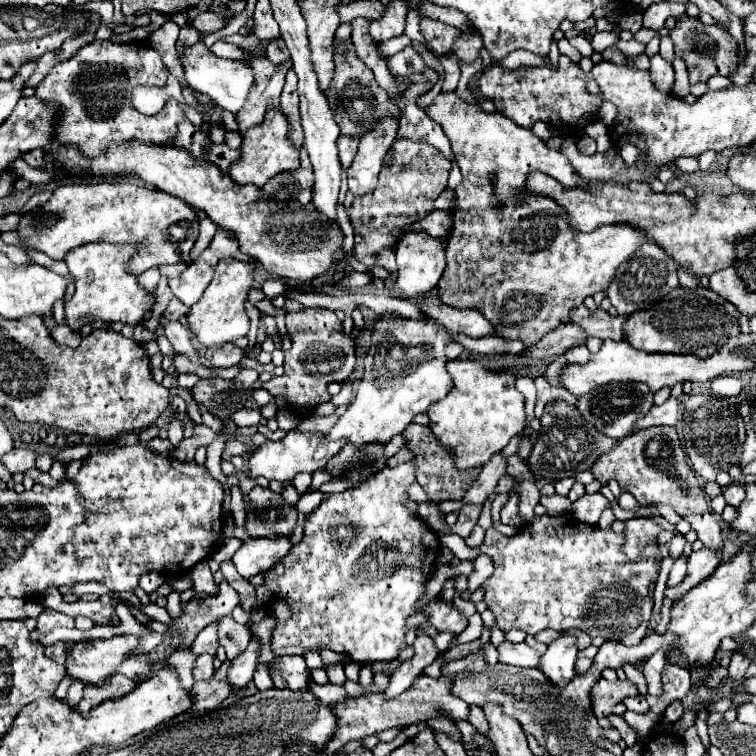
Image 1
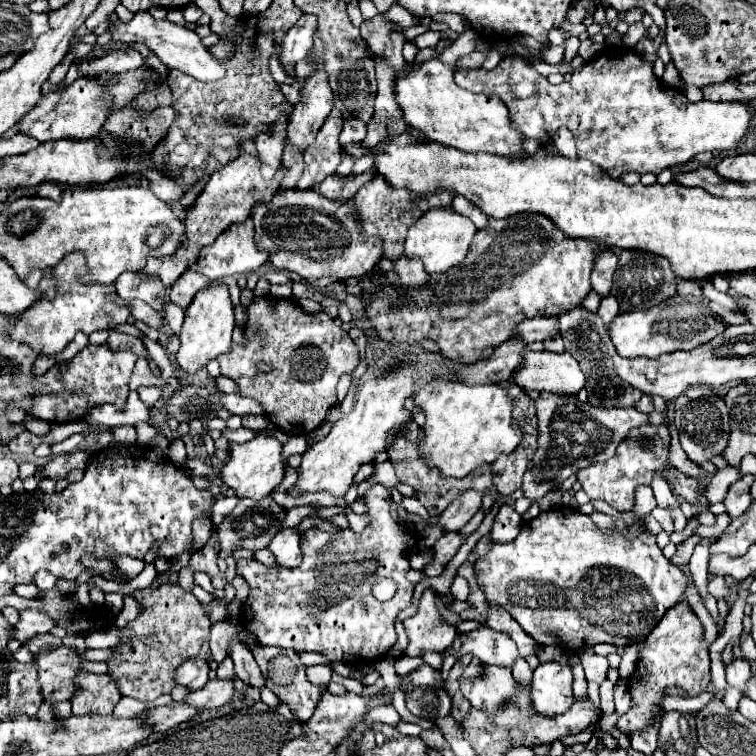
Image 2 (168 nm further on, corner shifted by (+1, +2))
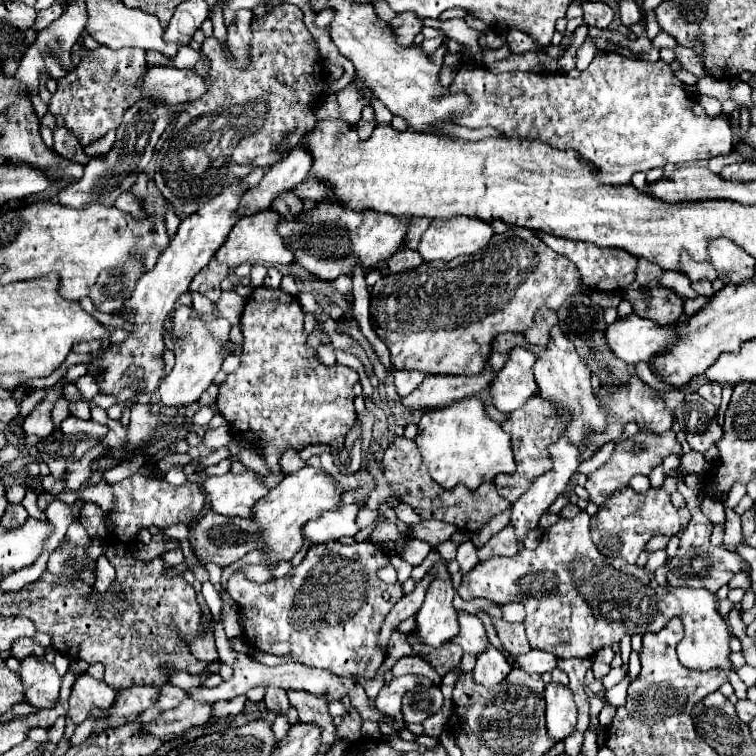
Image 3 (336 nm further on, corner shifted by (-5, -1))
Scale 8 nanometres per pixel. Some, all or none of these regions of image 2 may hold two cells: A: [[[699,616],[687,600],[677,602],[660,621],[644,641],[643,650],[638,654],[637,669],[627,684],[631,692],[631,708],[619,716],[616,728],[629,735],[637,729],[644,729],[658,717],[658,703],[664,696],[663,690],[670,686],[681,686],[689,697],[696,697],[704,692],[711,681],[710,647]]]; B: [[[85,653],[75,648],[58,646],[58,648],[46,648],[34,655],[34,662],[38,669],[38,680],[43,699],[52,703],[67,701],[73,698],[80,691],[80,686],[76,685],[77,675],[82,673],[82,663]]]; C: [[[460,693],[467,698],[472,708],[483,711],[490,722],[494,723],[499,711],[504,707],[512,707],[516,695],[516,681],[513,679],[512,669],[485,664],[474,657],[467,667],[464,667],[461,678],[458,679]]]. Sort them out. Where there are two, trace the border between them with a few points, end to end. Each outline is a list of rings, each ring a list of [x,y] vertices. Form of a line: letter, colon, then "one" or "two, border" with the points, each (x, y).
A: one
B: one
C: two, border (488, 665), (483, 673), (476, 678), (471, 680), (461, 678)

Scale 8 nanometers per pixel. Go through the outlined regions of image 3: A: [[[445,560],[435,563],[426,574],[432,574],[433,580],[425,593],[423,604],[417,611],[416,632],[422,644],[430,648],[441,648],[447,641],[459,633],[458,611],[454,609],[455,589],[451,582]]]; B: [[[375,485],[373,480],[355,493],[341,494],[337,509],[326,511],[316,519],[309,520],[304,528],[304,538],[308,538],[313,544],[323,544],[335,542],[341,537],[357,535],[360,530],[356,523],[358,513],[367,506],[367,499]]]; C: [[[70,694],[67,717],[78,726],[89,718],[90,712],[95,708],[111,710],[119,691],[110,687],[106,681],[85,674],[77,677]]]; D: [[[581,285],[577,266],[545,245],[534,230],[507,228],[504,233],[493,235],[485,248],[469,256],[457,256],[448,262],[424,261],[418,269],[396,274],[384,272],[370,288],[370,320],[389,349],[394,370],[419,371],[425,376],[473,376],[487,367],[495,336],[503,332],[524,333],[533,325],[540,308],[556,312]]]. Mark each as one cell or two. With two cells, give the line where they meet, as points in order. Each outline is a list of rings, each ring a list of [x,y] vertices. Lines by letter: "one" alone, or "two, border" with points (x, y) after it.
A: one
B: one
C: one
D: one

